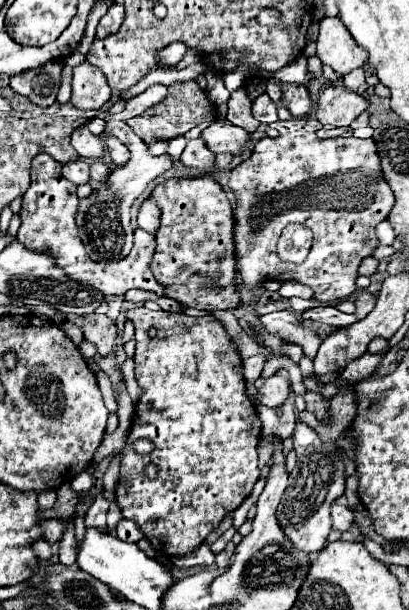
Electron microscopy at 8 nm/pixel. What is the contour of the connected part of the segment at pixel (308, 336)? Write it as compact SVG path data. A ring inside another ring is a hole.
M293 309L265 313L261 317L261 323L271 335L277 335L287 343L299 345L307 357L313 359L317 355L317 345L321 345L321 337L313 329L299 323Z

